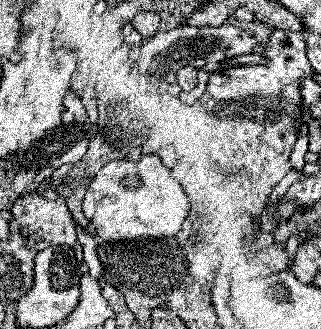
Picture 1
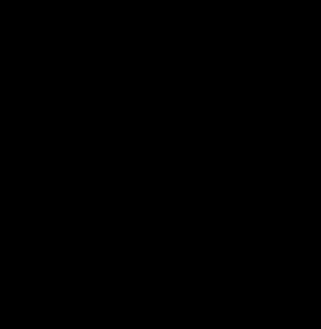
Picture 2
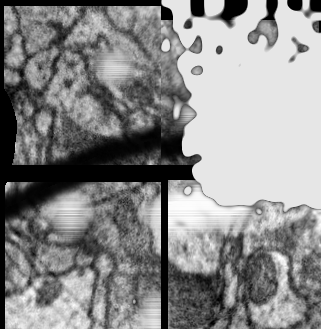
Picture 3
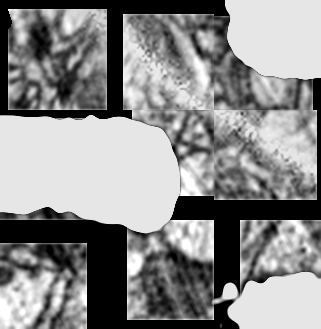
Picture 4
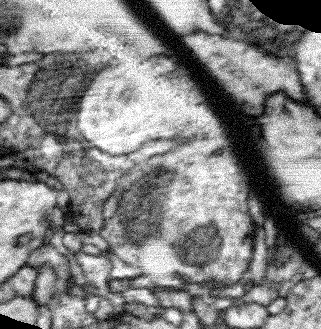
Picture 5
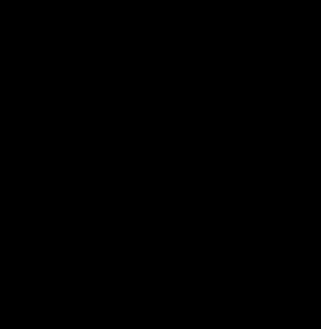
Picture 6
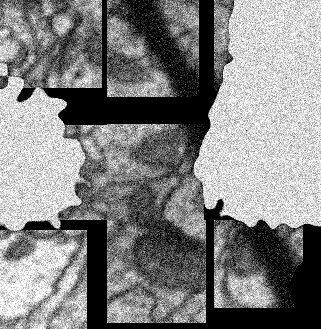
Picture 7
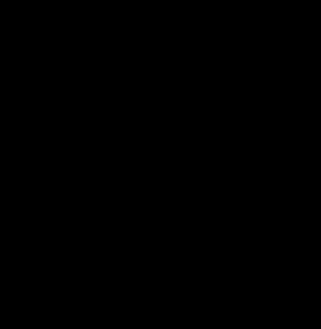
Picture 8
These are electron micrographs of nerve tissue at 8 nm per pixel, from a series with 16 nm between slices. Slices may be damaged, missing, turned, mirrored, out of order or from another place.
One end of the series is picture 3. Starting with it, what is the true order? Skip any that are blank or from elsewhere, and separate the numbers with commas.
3, 7, 1, 4, 5

